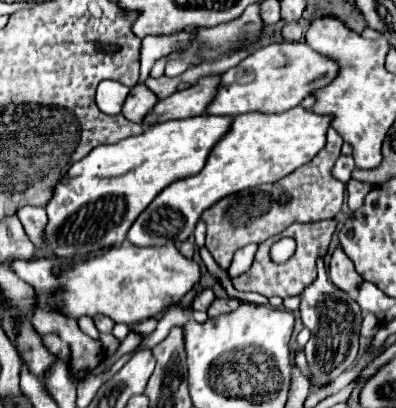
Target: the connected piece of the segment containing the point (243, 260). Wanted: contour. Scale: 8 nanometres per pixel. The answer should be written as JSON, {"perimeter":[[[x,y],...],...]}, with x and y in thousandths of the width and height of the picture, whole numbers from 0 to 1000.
{"perimeter":[[[626,598],[626,603],[616,603],[611,613],[601,613],[601,618],[591,623],[586,652],[576,657],[576,672],[581,672],[581,676],[601,676],[601,672],[611,672],[616,662],[626,662],[626,652],[636,652],[636,637],[641,637],[646,613],[652,613],[652,598]]]}

